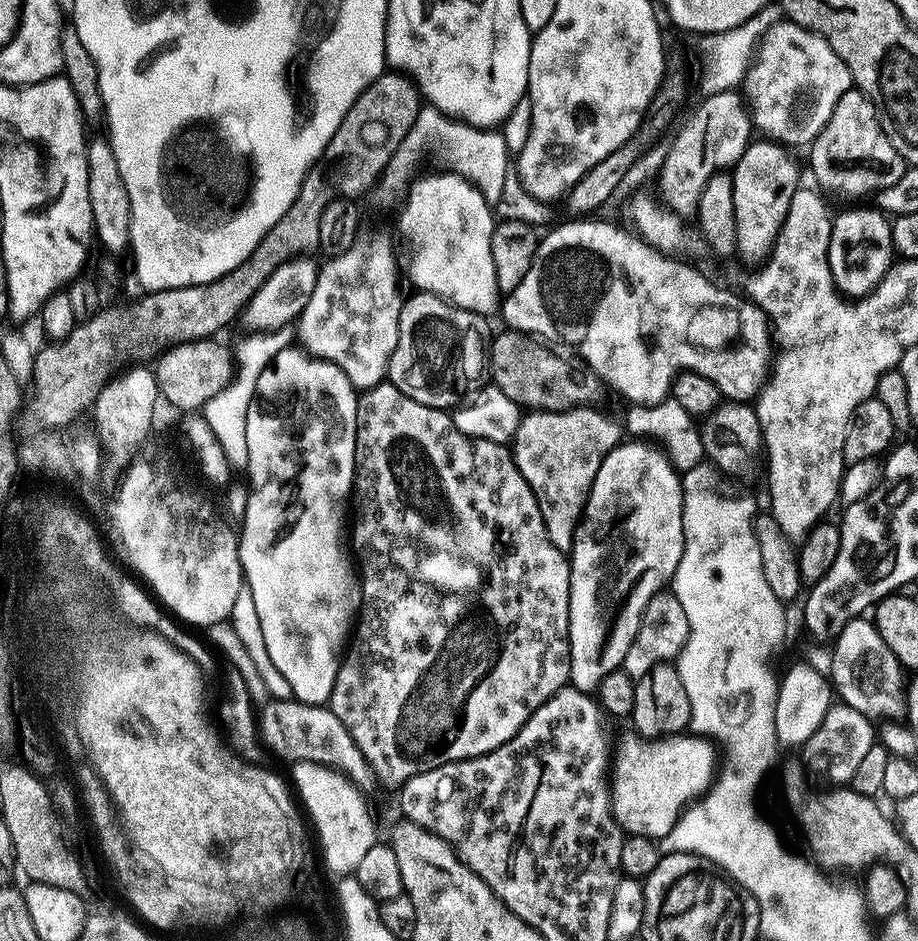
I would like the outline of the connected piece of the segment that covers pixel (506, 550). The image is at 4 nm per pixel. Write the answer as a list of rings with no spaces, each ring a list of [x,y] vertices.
[[[391,382],[361,391],[356,401],[356,478],[350,548],[358,561],[360,611],[354,624],[354,635],[343,653],[327,707],[332,709],[338,722],[346,726],[358,750],[362,750],[372,768],[373,777],[377,781],[381,780],[386,787],[396,790],[426,770],[493,752],[517,736],[524,729],[525,722],[555,692],[569,683],[568,627],[572,565],[565,552],[550,540],[540,503],[520,473],[513,449],[508,444],[462,434],[455,419],[445,409],[414,402],[414,398],[402,394],[402,390],[395,388]]]

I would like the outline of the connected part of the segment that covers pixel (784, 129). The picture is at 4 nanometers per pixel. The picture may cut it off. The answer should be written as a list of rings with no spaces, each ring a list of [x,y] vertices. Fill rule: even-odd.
[[[784,18],[772,24],[760,41],[743,78],[742,95],[750,109],[752,123],[764,131],[761,133],[770,134],[771,139],[785,146],[808,146],[826,122],[830,122],[838,98],[851,87],[850,70],[846,62],[830,50],[830,42]]]

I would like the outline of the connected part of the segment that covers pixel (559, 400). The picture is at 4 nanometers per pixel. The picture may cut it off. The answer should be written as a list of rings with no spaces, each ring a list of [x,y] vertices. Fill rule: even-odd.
[[[503,330],[490,340],[490,380],[499,390],[506,394],[524,410],[539,410],[541,412],[565,412],[571,408],[587,408],[595,405],[600,396],[602,381],[599,376],[590,374],[588,365],[584,362],[575,364],[567,360],[560,352],[555,352],[555,347],[541,342],[537,337],[515,330]]]

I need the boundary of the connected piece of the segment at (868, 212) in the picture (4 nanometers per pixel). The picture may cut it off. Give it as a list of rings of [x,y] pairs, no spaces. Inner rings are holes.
[[[875,206],[848,208],[840,213],[837,211],[832,217],[828,261],[841,293],[850,298],[867,296],[880,285],[894,263],[892,220]]]

